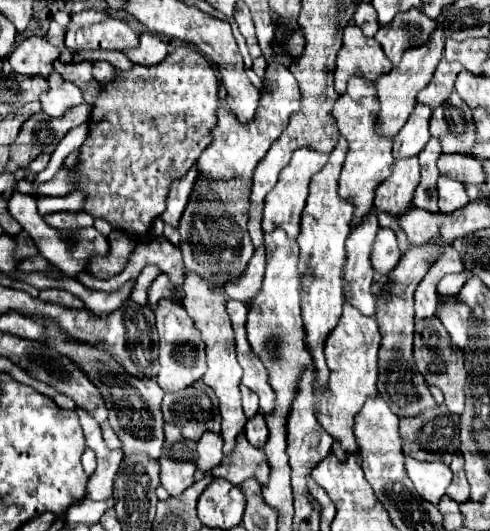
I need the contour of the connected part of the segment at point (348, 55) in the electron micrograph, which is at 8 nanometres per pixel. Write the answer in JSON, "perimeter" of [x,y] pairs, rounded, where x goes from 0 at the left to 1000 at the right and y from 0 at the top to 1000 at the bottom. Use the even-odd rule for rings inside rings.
{"perimeter":[[[710,45],[702,53],[702,87],[690,98],[690,124],[682,136],[686,173],[702,177],[718,143],[743,143],[743,151],[767,154],[796,132],[800,117],[784,105],[776,83],[767,83],[763,72],[747,72],[727,45]]]}

